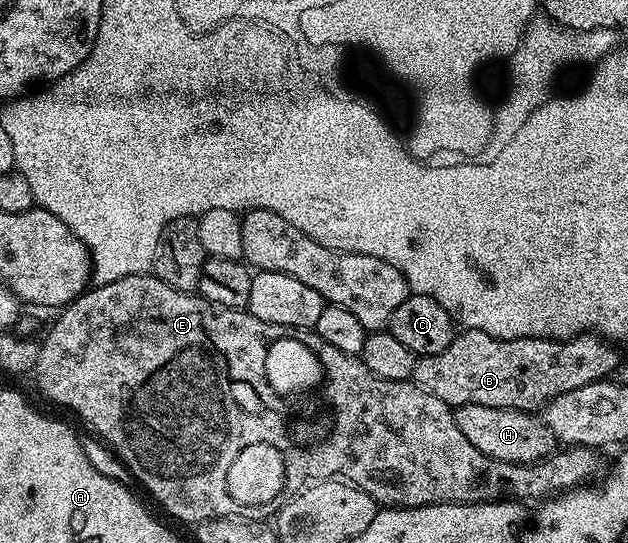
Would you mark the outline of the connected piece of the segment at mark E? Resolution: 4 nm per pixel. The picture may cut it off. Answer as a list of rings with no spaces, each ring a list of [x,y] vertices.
[[[150,272],[148,274],[136,274],[135,276],[123,276],[123,280],[111,280],[111,284],[103,284],[102,286],[94,285],[92,288],[86,289],[85,293],[80,294],[74,302],[69,303],[60,311],[61,314],[53,322],[53,327],[49,330],[49,335],[46,338],[40,339],[41,347],[39,348],[39,360],[37,361],[37,369],[35,371],[35,379],[37,378],[37,386],[54,402],[57,406],[66,406],[69,410],[74,410],[107,445],[113,446],[115,453],[121,457],[121,462],[142,482],[143,485],[149,489],[149,494],[170,514],[173,518],[178,518],[181,522],[190,522],[196,524],[198,522],[206,522],[212,518],[232,518],[238,513],[239,507],[235,500],[229,498],[227,490],[227,470],[231,467],[231,462],[235,460],[235,456],[239,455],[241,446],[245,446],[245,442],[257,442],[257,438],[265,438],[265,442],[277,442],[277,446],[281,446],[281,450],[285,450],[285,462],[289,462],[289,469],[287,470],[286,482],[293,478],[293,482],[297,482],[297,430],[285,430],[285,426],[281,426],[281,414],[285,414],[285,418],[297,418],[297,414],[317,414],[317,474],[313,474],[313,470],[309,470],[309,484],[319,482],[322,480],[348,480],[352,485],[358,486],[363,492],[367,492],[371,497],[376,500],[382,507],[385,508],[400,508],[403,506],[430,506],[436,502],[499,502],[502,500],[526,500],[525,498],[537,498],[536,500],[545,500],[550,496],[556,496],[564,491],[572,490],[575,486],[584,486],[592,483],[594,479],[602,473],[601,458],[596,449],[592,446],[570,446],[562,449],[560,452],[554,452],[545,458],[542,462],[536,463],[532,466],[512,466],[510,462],[500,462],[491,456],[487,456],[483,452],[479,452],[479,448],[475,448],[471,444],[471,440],[467,440],[467,436],[463,436],[463,432],[459,432],[459,424],[455,424],[453,419],[453,410],[443,400],[439,400],[439,396],[431,396],[431,392],[423,392],[423,388],[419,388],[411,380],[407,382],[396,382],[395,380],[383,380],[379,376],[375,376],[375,372],[371,372],[371,368],[367,368],[367,364],[361,362],[360,357],[356,354],[348,354],[347,352],[339,352],[339,348],[334,348],[332,344],[327,344],[327,340],[323,340],[316,332],[309,332],[304,335],[303,341],[317,354],[317,358],[321,361],[321,366],[324,370],[324,379],[321,382],[319,389],[316,392],[310,393],[308,396],[302,397],[302,402],[289,402],[293,400],[286,400],[282,395],[273,390],[271,384],[268,383],[267,376],[264,372],[264,361],[267,358],[267,352],[270,342],[278,337],[278,327],[267,324],[263,320],[259,320],[255,315],[246,312],[245,310],[232,310],[226,306],[214,306],[206,298],[198,296],[196,293],[187,290],[176,290],[157,277],[156,274]]]

